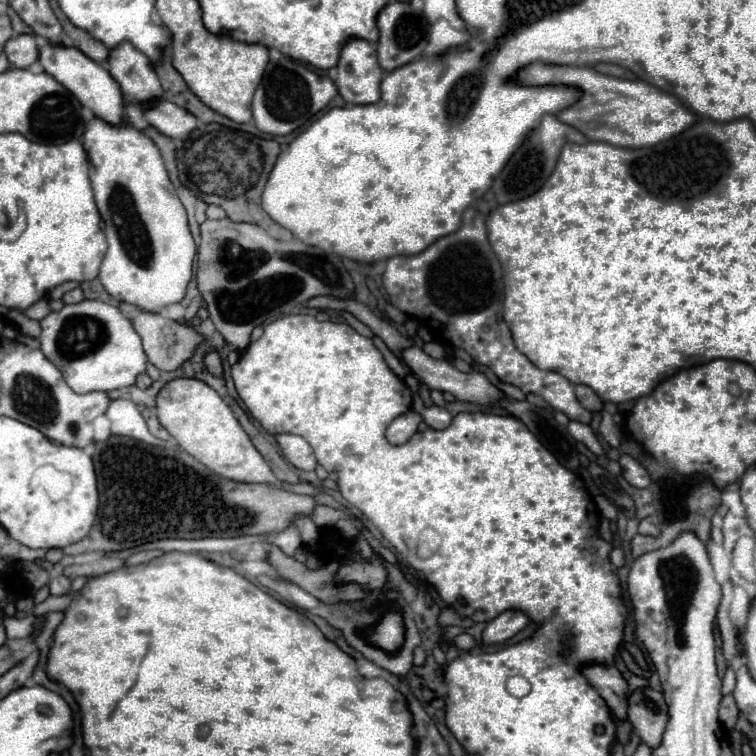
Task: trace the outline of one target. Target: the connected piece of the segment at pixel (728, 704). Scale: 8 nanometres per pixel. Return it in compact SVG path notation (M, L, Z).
M728 694L722 698L722 704L720 704L720 722L732 730L736 726L736 720L738 720L738 708L736 708L736 702L734 702L734 696Z

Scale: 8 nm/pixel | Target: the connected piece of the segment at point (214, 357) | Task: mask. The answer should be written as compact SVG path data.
M210 350L204 354L204 366L210 374L214 376L222 376L224 370L222 370L222 360L220 360L220 354L216 350Z

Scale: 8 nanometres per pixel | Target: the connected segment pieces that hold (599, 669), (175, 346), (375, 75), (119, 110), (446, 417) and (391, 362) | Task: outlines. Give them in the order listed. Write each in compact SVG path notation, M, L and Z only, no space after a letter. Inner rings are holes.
M592 664L582 670L588 682L598 690L614 718L624 722L628 716L628 682L616 666L600 666Z
M138 312L132 318L132 326L142 338L148 360L158 370L176 370L204 340L188 324L166 320L154 312Z
M350 40L344 44L338 60L336 86L350 104L372 104L380 100L380 80L384 70L378 66L376 50L368 40Z
M62 44L42 46L38 62L44 66L44 70L50 76L54 76L64 88L68 88L80 100L80 104L88 106L98 118L102 118L102 120L106 120L108 124L114 124L114 126L118 126L126 120L126 116L124 116L124 98L120 94L120 86L110 76L106 66L102 66L102 64L94 62L92 58L84 56L84 52L80 52L78 48L62 46Z
M418 394L412 396L412 410L420 412L422 420L434 428L434 430L444 430L452 422L452 414L446 408L440 406L426 406Z
M376 338L374 342L376 342L376 346L380 348L380 352L384 354L384 360L386 360L386 364L390 366L390 370L392 370L398 378L402 378L402 380L404 380L404 378L406 378L406 366L402 364L402 360L400 360L398 356L394 356L394 354L386 348L386 344L384 344L380 338Z

